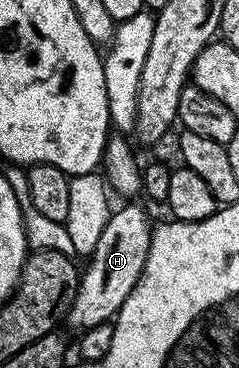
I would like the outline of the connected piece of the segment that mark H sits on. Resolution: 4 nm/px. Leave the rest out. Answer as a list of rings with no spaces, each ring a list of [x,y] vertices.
[[[137,202],[126,203],[129,204],[126,208],[121,208],[118,212],[116,209],[110,215],[107,226],[103,226],[103,234],[99,234],[99,242],[95,246],[95,250],[88,257],[87,263],[89,265],[83,268],[80,273],[75,302],[69,308],[67,317],[67,324],[77,328],[76,330],[110,323],[123,306],[123,302],[127,302],[131,290],[135,290],[135,282],[139,282],[139,278],[143,274],[143,266],[147,262],[147,250],[151,246],[151,238],[153,237],[153,228],[151,223],[149,224],[148,214],[139,205],[133,203]]]

